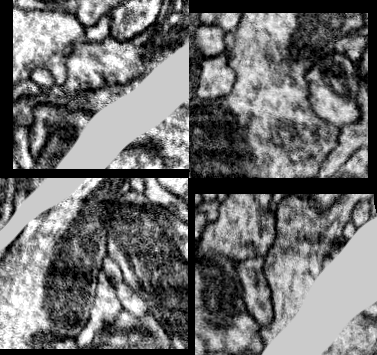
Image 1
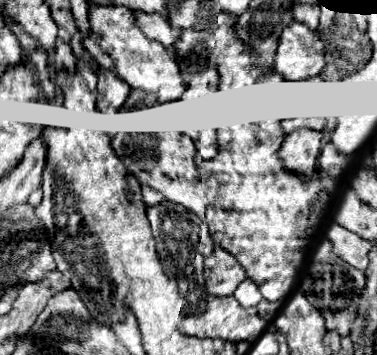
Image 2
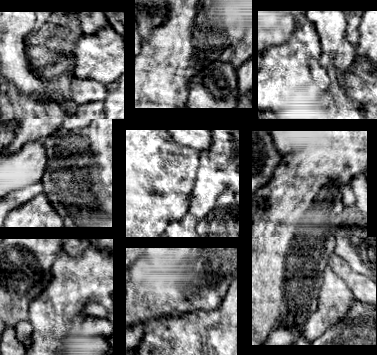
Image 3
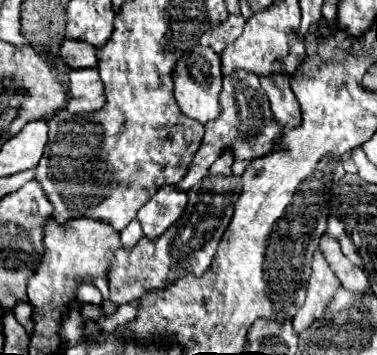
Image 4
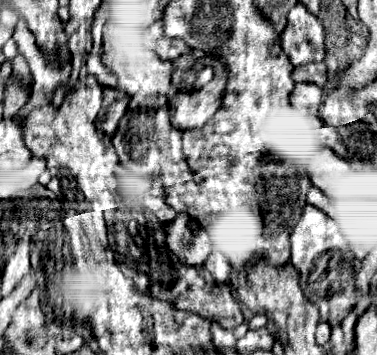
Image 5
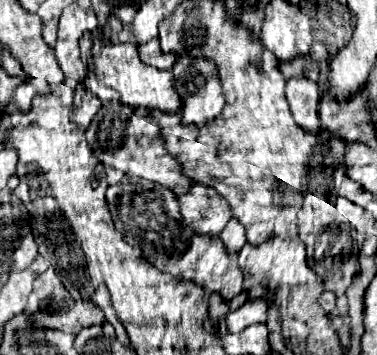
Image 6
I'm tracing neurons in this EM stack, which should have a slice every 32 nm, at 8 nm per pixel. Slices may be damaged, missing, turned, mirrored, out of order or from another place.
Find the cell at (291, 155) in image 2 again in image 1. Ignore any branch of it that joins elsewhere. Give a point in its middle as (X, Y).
(216, 80)

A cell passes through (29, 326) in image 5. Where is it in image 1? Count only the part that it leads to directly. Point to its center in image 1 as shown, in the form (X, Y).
(107, 305)

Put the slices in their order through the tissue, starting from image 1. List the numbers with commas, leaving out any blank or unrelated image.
1, 4, 3, 5, 6, 2

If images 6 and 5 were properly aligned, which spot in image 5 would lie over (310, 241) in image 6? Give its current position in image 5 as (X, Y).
(304, 268)

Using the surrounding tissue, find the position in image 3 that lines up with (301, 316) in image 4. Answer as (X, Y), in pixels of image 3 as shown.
(315, 324)

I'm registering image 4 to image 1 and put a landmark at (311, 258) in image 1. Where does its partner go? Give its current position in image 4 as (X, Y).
(348, 76)

